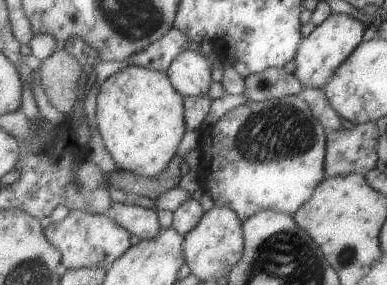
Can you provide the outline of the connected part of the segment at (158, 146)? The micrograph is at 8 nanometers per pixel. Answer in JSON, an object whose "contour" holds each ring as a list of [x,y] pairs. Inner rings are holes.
{"contour":[[[129,65],[102,84],[95,116],[105,147],[118,169],[156,177],[169,167],[188,132],[185,97],[173,86],[166,72]]]}

